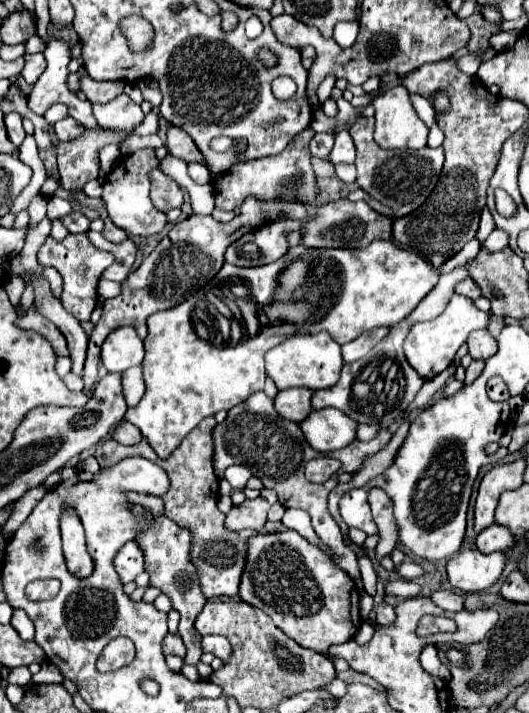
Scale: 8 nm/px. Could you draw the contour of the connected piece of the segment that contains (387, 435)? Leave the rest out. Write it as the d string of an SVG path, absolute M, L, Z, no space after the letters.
M381 430L377 434L377 438L373 438L371 442L359 442L355 440L353 444L349 444L349 448L341 448L337 452L331 452L327 456L337 458L343 462L341 472L359 472L363 468L363 462L367 456L373 456L375 452L379 452L389 440L391 440L391 432L389 430Z

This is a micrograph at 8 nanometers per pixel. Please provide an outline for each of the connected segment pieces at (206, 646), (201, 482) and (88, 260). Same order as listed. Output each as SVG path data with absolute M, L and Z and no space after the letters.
M203 636L201 646L203 646L203 652L215 654L221 662L227 662L231 652L233 652L231 644L229 644L229 640L225 636Z
M205 418L197 428L193 428L185 440L181 442L179 450L173 452L169 460L159 460L157 454L149 448L147 440L135 446L123 446L117 444L113 438L105 438L95 452L95 458L105 468L109 464L117 464L119 460L127 456L143 456L155 464L159 464L171 478L171 488L163 496L165 500L165 516L173 522L177 522L183 528L189 528L193 532L193 548L191 548L191 560L197 564L199 576L201 576L201 590L207 598L215 596L235 596L239 590L241 574L245 570L247 562L247 540L255 536L257 532L245 530L245 532L229 532L223 526L225 514L217 508L219 498L219 478L213 472L213 438L211 432L215 428L215 418Z
M69 234L65 240L55 242L51 236L45 240L45 244L37 252L37 260L41 266L53 266L61 278L63 278L63 292L61 302L63 308L73 314L79 322L89 322L93 308L97 306L97 282L103 274L103 270L113 264L113 256L109 252L101 252L95 248L87 234Z

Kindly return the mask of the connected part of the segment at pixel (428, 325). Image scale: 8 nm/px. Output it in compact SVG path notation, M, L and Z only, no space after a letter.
M453 294L447 308L443 310L443 314L439 314L437 318L429 320L429 322L417 322L417 324L411 326L411 330L409 330L407 338L405 338L405 346L403 346L409 364L425 380L437 376L439 372L443 372L453 362L459 346L467 340L467 336L473 330L485 330L489 326L489 322L491 322L489 316L491 316L489 312L477 310L469 298Z

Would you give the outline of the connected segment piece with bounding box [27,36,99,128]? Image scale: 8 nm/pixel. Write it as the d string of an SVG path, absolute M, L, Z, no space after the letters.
M51 36L49 42L47 42L47 46L45 46L45 50L43 50L43 54L45 54L45 60L47 60L47 68L45 68L45 72L39 76L39 80L37 80L35 86L33 86L33 92L31 92L31 96L29 96L29 100L27 100L29 108L31 108L35 114L43 114L49 106L61 102L61 104L65 104L65 106L69 108L69 116L73 116L79 124L83 124L83 126L87 126L87 128L99 128L99 124L97 124L97 120L95 120L95 116L93 116L93 112L91 112L91 104L89 104L87 100L79 100L79 98L69 90L69 86L67 86L67 76L69 76L69 68L67 68L67 66L69 66L69 62L71 62L71 48L69 48L69 42L63 40L63 38Z

